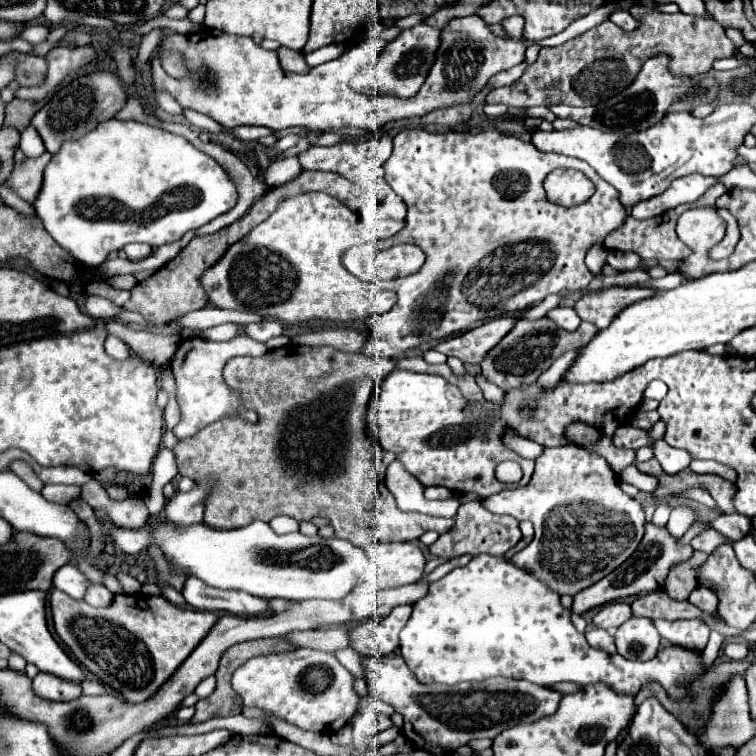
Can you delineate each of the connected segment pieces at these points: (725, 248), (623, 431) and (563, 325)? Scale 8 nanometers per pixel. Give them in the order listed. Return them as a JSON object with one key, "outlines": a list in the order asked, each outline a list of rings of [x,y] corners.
{"outlines":[[[[717,211],[718,215],[726,221],[728,229],[726,229],[726,237],[715,245],[709,252],[709,257],[713,260],[719,260],[730,256],[738,243],[738,223],[734,221],[734,217],[728,211]]],[[[658,421],[652,429],[638,429],[638,427],[632,427],[630,423],[624,423],[614,431],[612,441],[614,441],[616,447],[638,451],[640,447],[648,447],[650,443],[662,439],[664,429],[666,429],[664,421]]],[[[556,307],[556,309],[550,309],[546,313],[546,319],[554,321],[560,329],[566,329],[566,331],[576,331],[578,325],[580,325],[580,321],[582,321],[572,307]]]]}

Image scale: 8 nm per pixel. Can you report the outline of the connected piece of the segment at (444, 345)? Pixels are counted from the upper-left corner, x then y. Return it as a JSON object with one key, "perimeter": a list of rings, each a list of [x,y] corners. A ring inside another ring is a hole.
{"perimeter":[[[504,315],[504,317],[492,319],[476,329],[470,329],[462,335],[442,339],[434,349],[448,357],[458,357],[462,363],[480,365],[484,361],[486,353],[492,347],[496,347],[512,327],[514,327],[512,317]]]}

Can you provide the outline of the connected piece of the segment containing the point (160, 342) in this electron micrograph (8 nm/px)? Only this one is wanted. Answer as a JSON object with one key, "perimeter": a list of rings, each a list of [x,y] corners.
{"perimeter":[[[106,321],[108,333],[120,337],[138,357],[156,365],[168,365],[170,357],[174,357],[180,337],[178,335],[154,335],[148,331],[134,331],[126,323]]]}

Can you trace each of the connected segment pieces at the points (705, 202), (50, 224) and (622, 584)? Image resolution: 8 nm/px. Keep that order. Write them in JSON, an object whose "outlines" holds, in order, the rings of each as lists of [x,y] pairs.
{"outlines":[[[[716,183],[711,186],[694,205],[696,207],[709,206],[715,207],[717,199],[726,193],[727,190],[722,183]]],[[[108,119],[104,123],[98,123],[96,129],[92,129],[90,133],[86,133],[80,139],[74,141],[64,141],[62,149],[58,153],[52,155],[50,163],[44,169],[44,179],[42,179],[42,189],[34,201],[34,209],[36,215],[40,217],[40,221],[44,223],[44,229],[52,235],[52,239],[62,245],[64,249],[70,249],[70,253],[74,253],[76,261],[82,261],[88,267],[98,267],[106,261],[110,251],[120,251],[126,243],[148,243],[152,247],[160,247],[164,243],[172,243],[176,239],[180,239],[186,231],[190,229],[198,229],[206,223],[210,223],[212,219],[216,219],[218,215],[230,211],[236,205],[236,187],[230,181],[228,173],[206,153],[198,151],[192,143],[188,143],[184,137],[172,135],[164,129],[146,125],[146,123],[138,123],[138,121],[118,121],[118,119]]],[[[648,523],[644,539],[640,541],[636,553],[630,555],[618,569],[614,569],[614,573],[606,575],[602,581],[598,581],[598,583],[582,589],[580,593],[576,593],[574,595],[574,603],[572,603],[572,611],[576,615],[582,615],[588,609],[604,605],[608,601],[624,599],[624,597],[632,597],[632,595],[640,595],[640,593],[648,593],[648,591],[660,589],[660,587],[664,587],[664,579],[668,575],[670,565],[678,563],[678,561],[682,561],[682,559],[686,559],[690,555],[692,555],[692,547],[690,545],[678,547],[676,539],[666,529],[660,529],[660,527],[652,525],[652,523]]]]}

